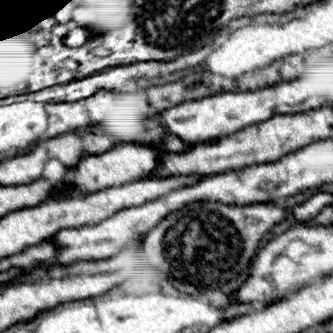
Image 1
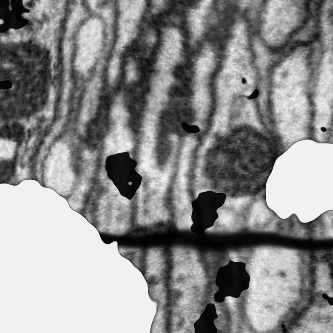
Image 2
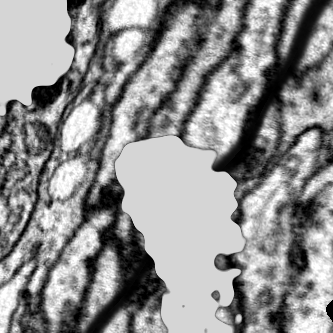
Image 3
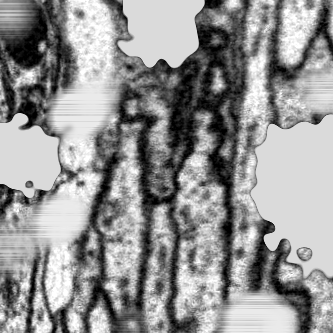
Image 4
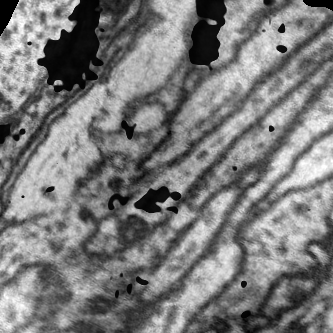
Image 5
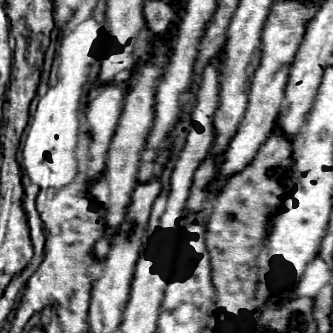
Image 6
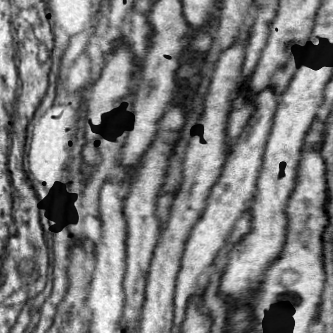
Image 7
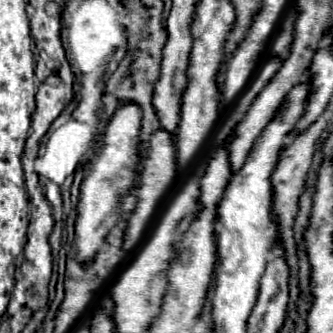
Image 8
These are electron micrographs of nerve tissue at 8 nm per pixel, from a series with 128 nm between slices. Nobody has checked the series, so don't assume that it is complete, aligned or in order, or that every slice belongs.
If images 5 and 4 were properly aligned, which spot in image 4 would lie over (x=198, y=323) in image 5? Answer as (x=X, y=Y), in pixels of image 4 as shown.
(x=278, y=265)

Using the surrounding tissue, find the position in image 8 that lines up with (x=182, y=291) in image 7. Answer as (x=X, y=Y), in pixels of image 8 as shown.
(x=178, y=287)

